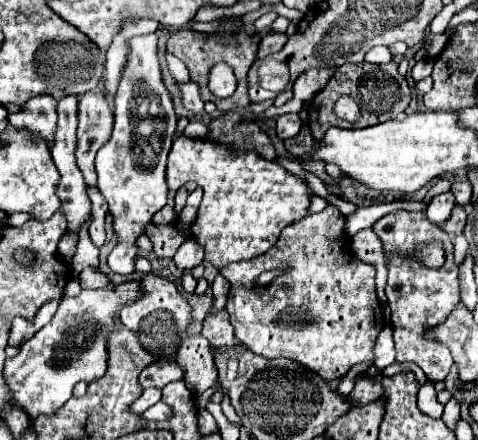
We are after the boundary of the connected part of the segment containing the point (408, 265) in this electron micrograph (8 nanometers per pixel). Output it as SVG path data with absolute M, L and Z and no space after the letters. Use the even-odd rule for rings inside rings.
M394 211L382 217L372 225L376 235L380 235L382 245L386 247L388 255L388 285L386 297L392 309L392 327L394 327L394 343L396 343L396 361L412 361L416 363L430 381L446 379L452 367L452 355L448 347L436 341L422 339L422 331L426 327L436 327L446 321L452 313L456 303L460 301L458 295L458 265L452 259L452 237L444 233L438 225L430 223L424 213L410 213L410 211ZM426 241L440 241L446 251L446 263L440 269L430 269L422 265L422 261L410 257L408 253L416 247L422 247Z

